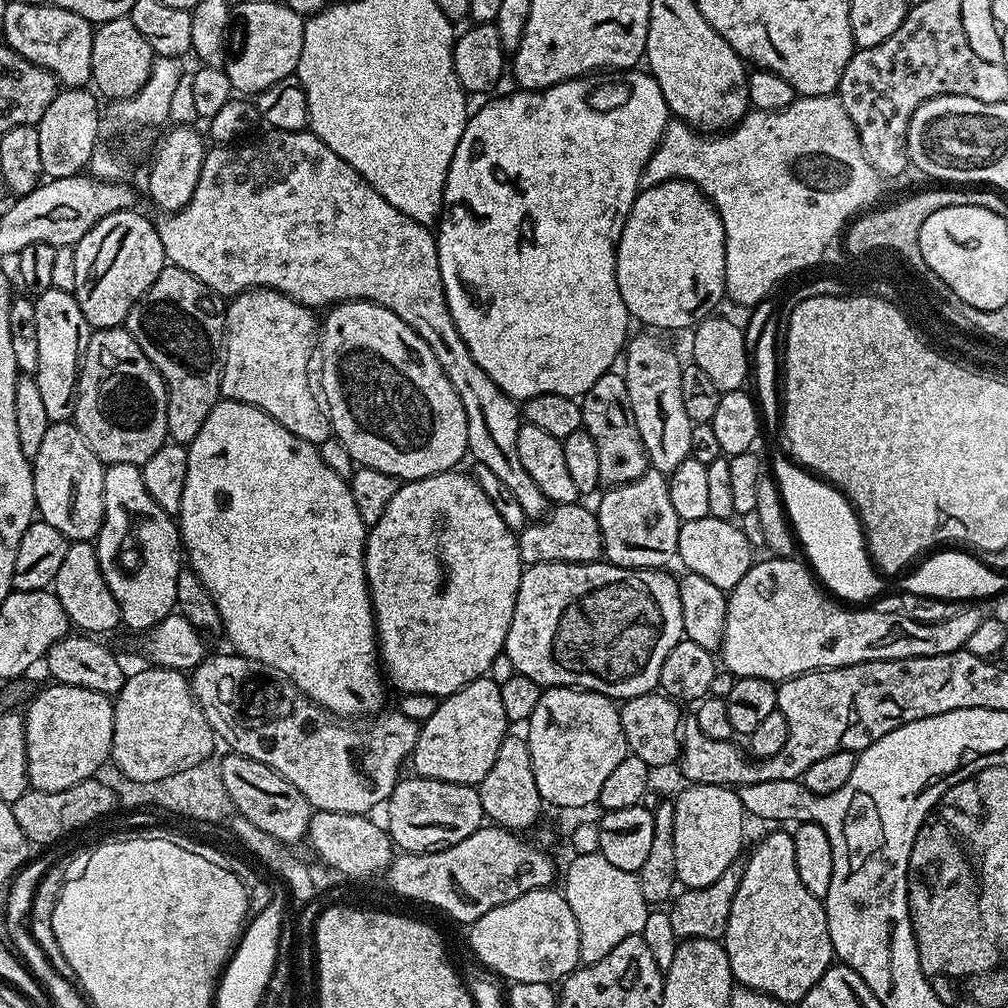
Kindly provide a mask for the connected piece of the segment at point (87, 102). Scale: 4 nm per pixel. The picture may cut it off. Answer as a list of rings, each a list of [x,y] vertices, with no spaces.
[[[69,88],[59,91],[54,101],[50,102],[36,125],[45,177],[72,177],[85,171],[99,143],[100,124],[102,128],[102,108],[99,108],[97,101],[97,95],[89,89]]]

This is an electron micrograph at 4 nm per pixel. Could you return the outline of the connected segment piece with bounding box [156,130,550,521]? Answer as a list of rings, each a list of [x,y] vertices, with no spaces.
[[[268,130],[265,133],[257,144],[248,144],[245,148],[234,149],[233,152],[227,152],[228,148],[224,146],[212,146],[205,151],[202,174],[198,178],[198,186],[194,186],[194,194],[188,205],[182,210],[165,215],[164,221],[156,224],[158,238],[162,238],[165,261],[173,268],[186,270],[186,274],[194,274],[194,278],[198,278],[198,282],[205,284],[209,290],[221,298],[231,298],[238,295],[239,292],[247,292],[249,288],[275,288],[276,291],[286,294],[291,300],[297,300],[299,304],[304,304],[313,310],[319,310],[319,308],[324,310],[346,300],[371,300],[372,303],[380,304],[386,310],[398,314],[398,318],[402,318],[402,322],[406,322],[406,326],[410,326],[410,330],[414,330],[414,334],[418,334],[418,338],[422,338],[422,342],[426,342],[426,346],[430,346],[434,358],[438,358],[438,366],[442,366],[446,378],[450,378],[450,382],[466,410],[468,452],[470,456],[473,456],[471,459],[477,464],[487,466],[497,476],[498,482],[503,482],[508,487],[510,494],[514,494],[514,499],[521,504],[522,514],[525,518],[529,521],[539,520],[548,511],[550,502],[546,498],[546,494],[542,494],[542,490],[538,490],[534,478],[530,478],[530,474],[526,474],[526,466],[522,466],[522,458],[518,458],[518,430],[522,423],[521,409],[518,407],[517,401],[509,398],[474,362],[466,342],[462,342],[462,334],[458,334],[458,330],[454,326],[454,318],[448,309],[446,294],[442,286],[442,270],[438,266],[435,235],[425,225],[414,222],[414,218],[402,214],[402,210],[390,206],[390,202],[386,202],[386,198],[382,198],[382,194],[373,190],[364,181],[362,174],[358,174],[358,170],[354,170],[354,166],[350,166],[345,160],[338,158],[338,154],[334,154],[334,150],[330,150],[330,146],[326,146],[326,142],[322,142],[310,130],[302,132]]]

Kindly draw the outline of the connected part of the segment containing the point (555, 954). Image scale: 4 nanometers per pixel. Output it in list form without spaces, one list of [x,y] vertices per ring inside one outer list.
[[[555,887],[530,890],[502,906],[494,906],[494,910],[474,921],[467,932],[473,954],[489,969],[484,968],[497,977],[505,976],[508,982],[555,985],[581,963],[578,922],[574,922],[563,891]]]

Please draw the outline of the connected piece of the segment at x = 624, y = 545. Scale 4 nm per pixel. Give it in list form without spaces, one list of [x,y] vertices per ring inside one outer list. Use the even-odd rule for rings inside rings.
[[[649,467],[642,478],[607,489],[603,494],[605,496],[601,498],[600,505],[595,505],[594,511],[602,530],[607,563],[623,568],[667,569],[667,564],[677,559],[678,530],[682,523],[670,502],[668,476]]]

